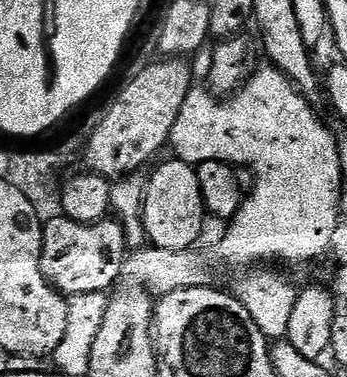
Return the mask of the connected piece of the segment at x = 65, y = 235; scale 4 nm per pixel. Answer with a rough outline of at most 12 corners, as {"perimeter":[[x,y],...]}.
{"perimeter":[[116,219],[43,222],[40,270],[65,298],[108,293],[127,247]]}

